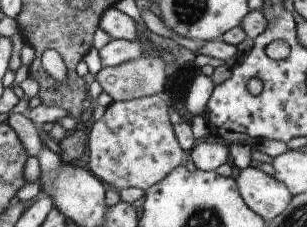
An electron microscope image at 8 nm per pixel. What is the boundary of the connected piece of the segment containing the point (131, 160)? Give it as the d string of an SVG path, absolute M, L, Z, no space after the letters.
M160 94L115 101L91 125L84 166L106 188L115 191L129 186L147 190L181 164L185 152L175 138L168 117L169 103Z

